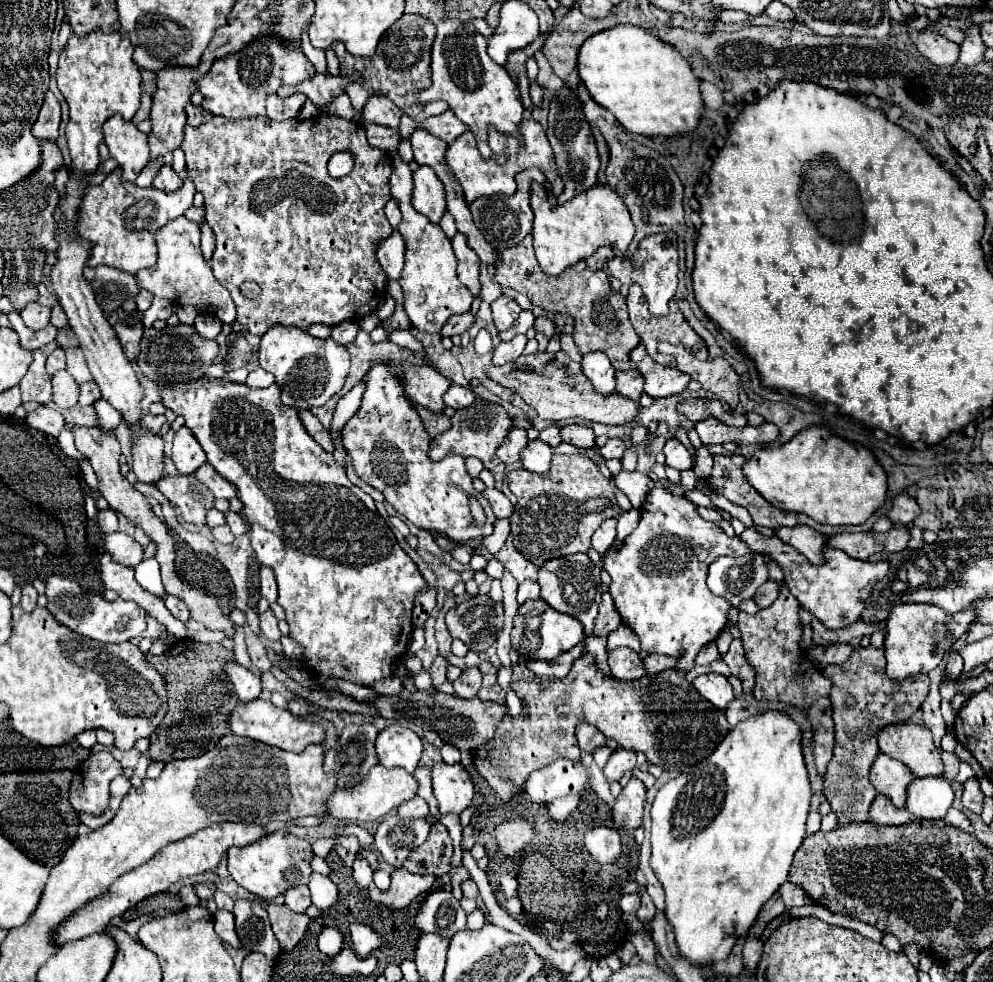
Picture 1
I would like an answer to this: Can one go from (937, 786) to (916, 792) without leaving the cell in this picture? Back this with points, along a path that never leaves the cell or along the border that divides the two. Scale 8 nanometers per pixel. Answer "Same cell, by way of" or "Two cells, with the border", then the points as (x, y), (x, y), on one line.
Same cell, by way of (926, 791)

